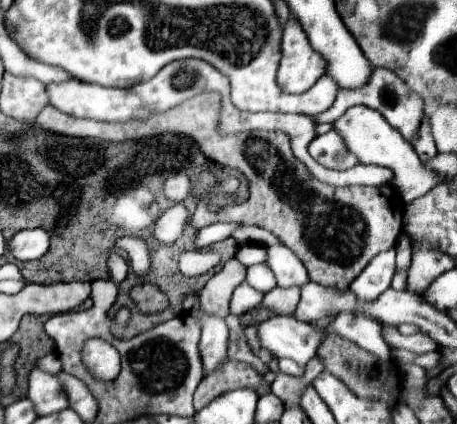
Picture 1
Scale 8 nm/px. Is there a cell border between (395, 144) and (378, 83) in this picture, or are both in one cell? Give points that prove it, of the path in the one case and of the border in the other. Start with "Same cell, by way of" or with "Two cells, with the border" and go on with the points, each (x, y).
Two cells, with the border (333, 123), (344, 115), (350, 107), (365, 105), (370, 107), (370, 109), (379, 111), (384, 116), (384, 119), (404, 136), (404, 139), (411, 142)

